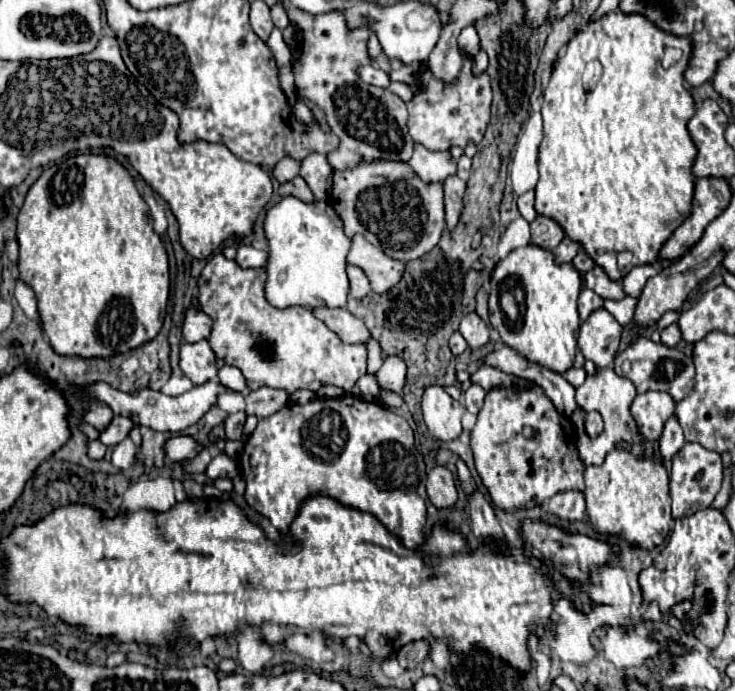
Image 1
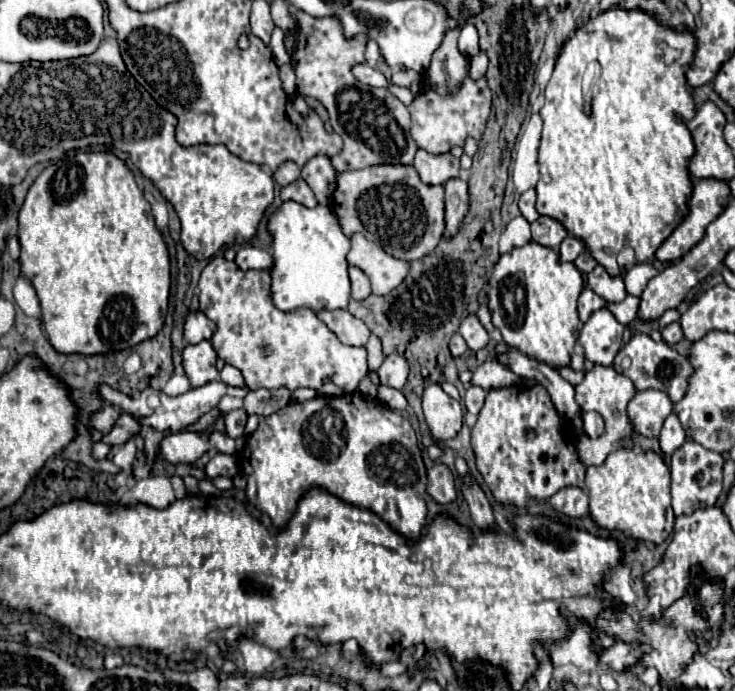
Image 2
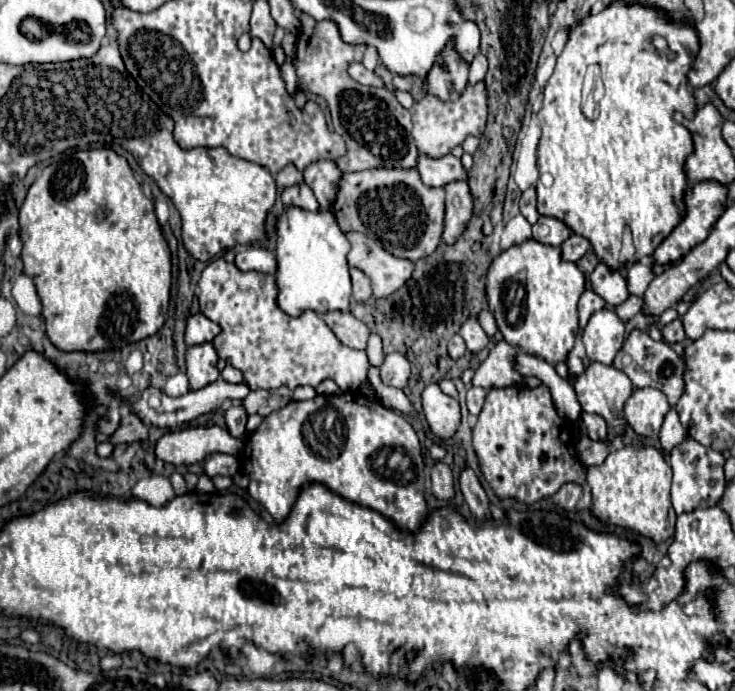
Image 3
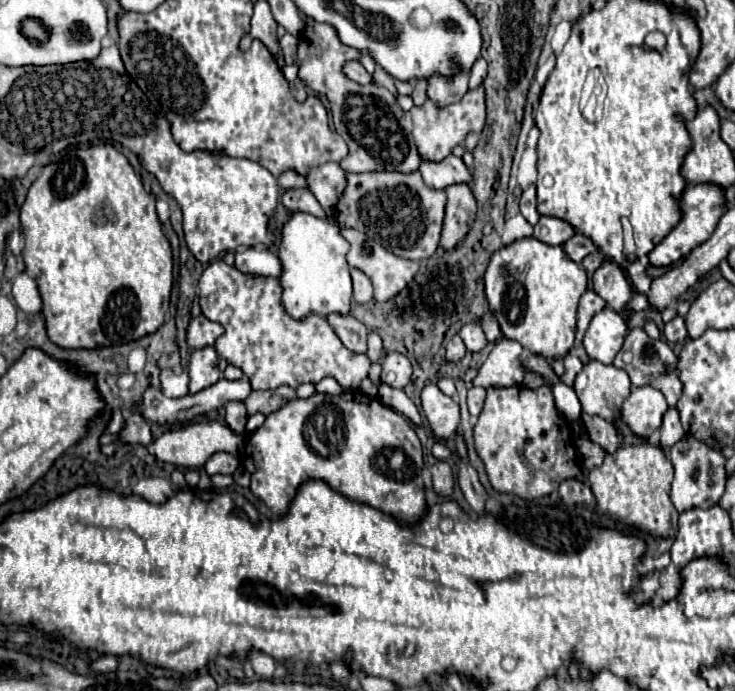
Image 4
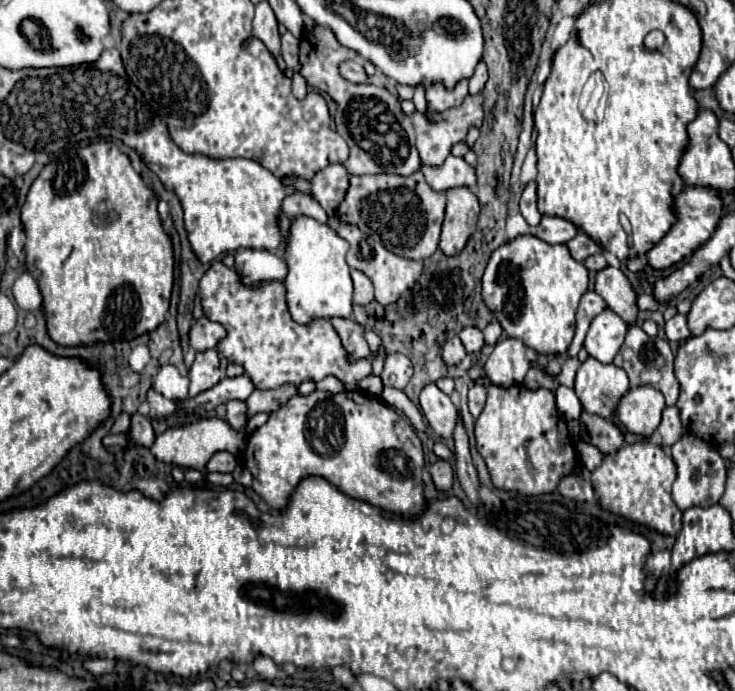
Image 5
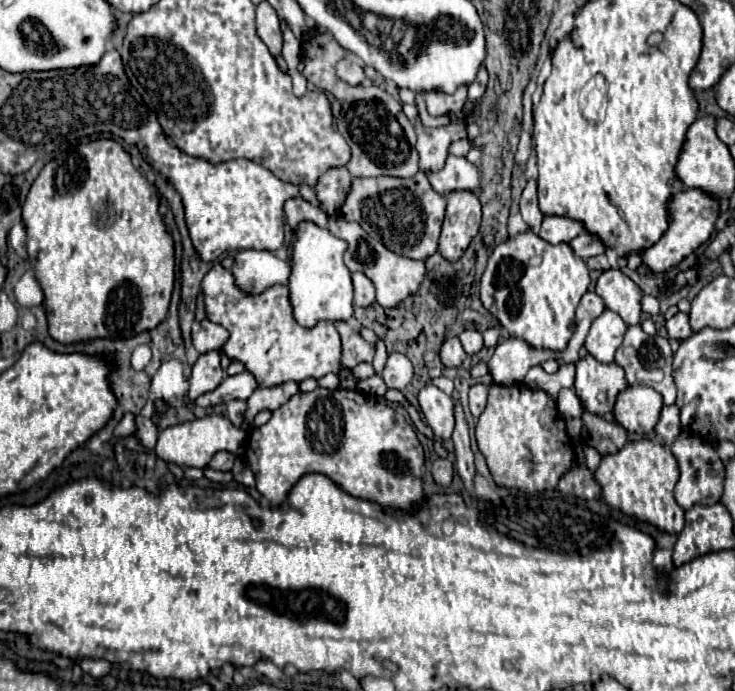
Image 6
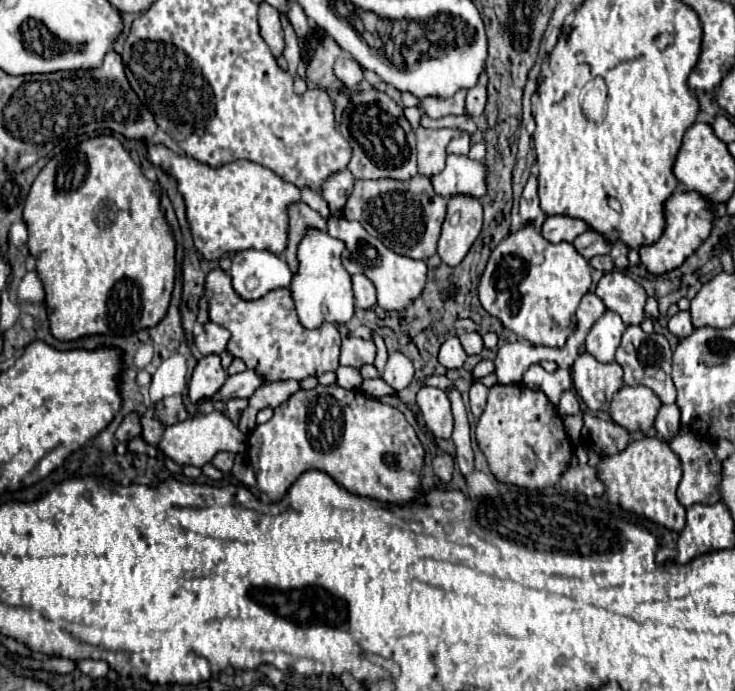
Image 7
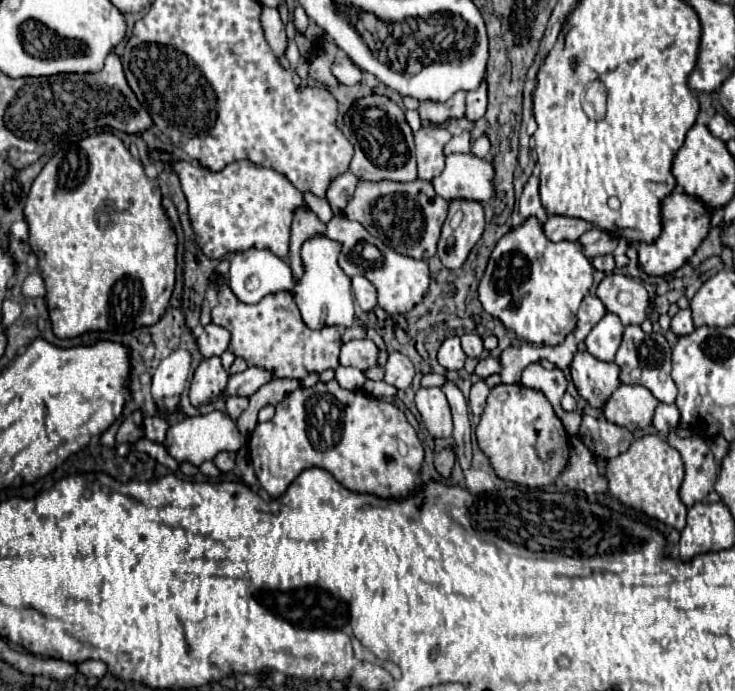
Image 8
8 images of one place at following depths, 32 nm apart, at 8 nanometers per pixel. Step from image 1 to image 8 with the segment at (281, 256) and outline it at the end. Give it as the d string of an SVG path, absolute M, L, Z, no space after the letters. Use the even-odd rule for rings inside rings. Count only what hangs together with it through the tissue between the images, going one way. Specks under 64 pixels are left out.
M326 234L308 238L300 248L304 274L300 280L294 282L292 294L294 294L296 306L300 310L302 322L312 330L322 328L324 324L352 326L352 322L354 322L354 298L352 298L352 290L350 290L350 278L338 266L340 250L342 250L342 244L336 240L330 240Z

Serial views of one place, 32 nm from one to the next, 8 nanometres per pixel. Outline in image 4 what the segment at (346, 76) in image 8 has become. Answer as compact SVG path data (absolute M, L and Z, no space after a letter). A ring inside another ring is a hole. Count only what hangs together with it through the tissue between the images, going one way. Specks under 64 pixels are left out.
M352 60L344 66L344 72L350 80L358 82L358 84L374 84L374 76L370 72L364 70L364 66L358 60Z

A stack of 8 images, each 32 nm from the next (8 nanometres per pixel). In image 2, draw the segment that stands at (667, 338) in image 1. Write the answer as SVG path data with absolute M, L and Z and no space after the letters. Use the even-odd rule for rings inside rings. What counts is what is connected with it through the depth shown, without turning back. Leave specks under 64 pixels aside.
M672 322L668 324L664 330L662 330L662 340L668 344L668 346L674 346L676 342L680 342L684 336L682 336L682 328L678 322Z

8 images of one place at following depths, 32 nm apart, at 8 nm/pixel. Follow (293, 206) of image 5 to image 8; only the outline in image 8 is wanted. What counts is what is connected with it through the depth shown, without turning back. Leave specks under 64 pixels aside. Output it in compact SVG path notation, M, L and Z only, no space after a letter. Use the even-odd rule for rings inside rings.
M306 206L298 208L294 212L292 228L290 228L290 250L288 250L288 264L292 268L294 276L300 276L302 264L300 264L300 244L308 240L308 236L316 236L316 232L324 234L326 224Z

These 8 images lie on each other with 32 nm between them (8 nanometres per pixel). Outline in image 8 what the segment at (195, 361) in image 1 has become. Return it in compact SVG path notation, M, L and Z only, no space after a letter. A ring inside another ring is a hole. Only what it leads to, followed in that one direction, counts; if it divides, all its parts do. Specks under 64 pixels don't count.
M204 358L194 372L190 384L190 402L192 406L200 406L204 402L212 402L224 392L224 384L228 382L228 372L222 368L220 358Z

